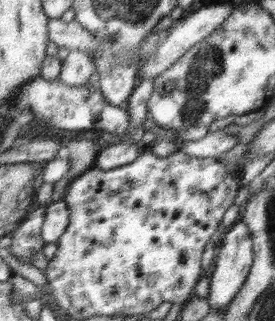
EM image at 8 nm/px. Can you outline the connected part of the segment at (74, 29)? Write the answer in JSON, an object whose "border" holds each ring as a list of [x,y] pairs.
{"border":[[[52,19],[50,23],[51,41],[56,46],[68,48],[68,51],[78,49],[91,56],[92,48],[95,45],[95,39],[92,33],[88,32],[82,24],[73,22],[68,24],[62,19]]]}

